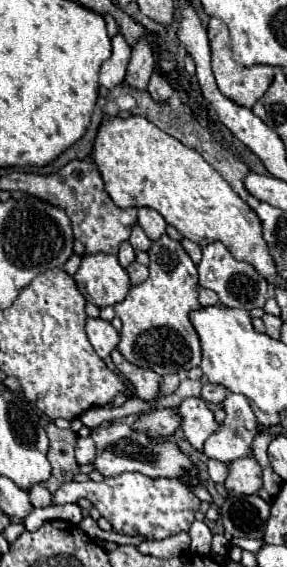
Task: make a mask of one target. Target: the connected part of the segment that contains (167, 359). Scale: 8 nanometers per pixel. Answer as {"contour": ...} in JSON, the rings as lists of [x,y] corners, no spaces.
{"contour":[[[169,235],[151,243],[149,257],[149,277],[141,285],[131,287],[121,303],[113,305],[123,323],[117,351],[133,365],[159,375],[189,371],[201,363],[199,337],[189,321],[189,311],[201,307],[197,301],[197,267],[183,245]]]}

